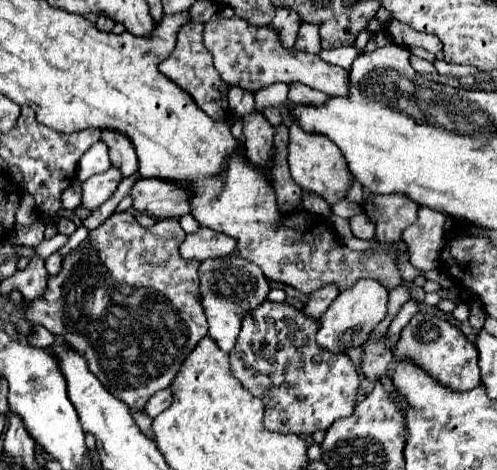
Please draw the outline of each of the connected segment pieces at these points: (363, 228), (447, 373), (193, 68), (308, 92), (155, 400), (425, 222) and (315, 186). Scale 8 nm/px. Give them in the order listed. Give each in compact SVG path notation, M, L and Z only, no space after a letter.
M357 214L349 220L351 224L351 232L355 238L363 238L363 240L371 240L375 236L375 224L365 216L365 214Z
M427 310L417 312L409 324L403 328L401 338L393 350L395 360L409 360L421 370L425 370L429 376L433 376L441 386L447 386L455 392L467 392L481 384L479 366L477 366L477 348L465 338L465 334L449 324L445 318L435 316Z
M191 21L188 25L184 25L177 35L177 46L171 56L159 64L159 70L173 80L179 88L183 88L187 94L191 94L191 98L195 100L195 104L201 106L201 110L205 114L209 114L209 118L213 120L227 120L229 116L229 104L227 104L227 92L231 86L227 86L227 82L223 82L223 78L219 78L219 72L213 66L213 58L211 52L203 46L203 24Z
M292 83L288 93L288 101L294 104L314 105L321 107L329 96L321 91L309 88L301 83Z
M171 388L159 390L159 392L155 392L155 394L149 398L149 402L145 404L145 412L147 412L151 418L155 418L155 416L161 414L169 404L171 404Z
M419 206L417 222L403 230L403 240L409 246L411 264L421 270L429 272L439 266L439 254L445 246L443 226L445 218L437 210L427 210L427 206Z
M291 120L289 126L289 142L287 142L287 160L289 160L289 168L291 168L291 176L293 180L305 188L311 190L319 196L323 196L329 204L345 198L349 186L351 186L351 174L347 170L347 162L339 150L339 146L335 146L335 142L331 142L327 136L323 134L315 134L315 132L305 132L297 120Z

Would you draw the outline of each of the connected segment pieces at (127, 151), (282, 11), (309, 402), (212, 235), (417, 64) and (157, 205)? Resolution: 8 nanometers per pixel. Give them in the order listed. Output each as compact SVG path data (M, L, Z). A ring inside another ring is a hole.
M103 130L101 140L109 146L109 156L113 166L117 166L123 176L131 176L137 170L137 154L131 140L117 130Z
M277 8L277 14L271 22L273 28L281 30L279 32L279 40L283 44L287 44L289 48L293 48L295 44L295 34L297 34L297 28L299 28L299 16L287 8Z
M263 300L247 318L239 332L237 346L229 352L231 374L243 384L245 390L261 398L265 404L265 426L273 432L289 434L313 434L315 430L327 430L335 420L353 412L355 396L359 388L359 376L353 360L347 354L329 354L317 346L315 334L319 330L317 318L307 318L295 306L283 302Z
M199 228L195 234L187 234L179 252L183 258L195 258L199 262L207 258L219 258L235 252L235 238L215 232L211 228Z
M411 56L411 66L419 74L437 74L437 70L435 70L435 66L431 62L421 60L421 58L415 58L415 56Z
M141 178L129 192L133 196L133 208L141 214L149 214L155 218L179 218L191 212L191 188L181 182L163 182L161 178Z

